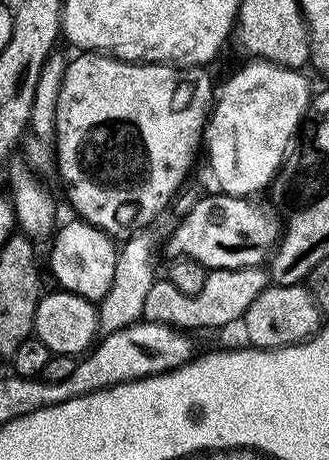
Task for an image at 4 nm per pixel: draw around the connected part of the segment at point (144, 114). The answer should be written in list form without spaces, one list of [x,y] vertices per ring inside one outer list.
[[[78,52],[75,58],[69,59],[66,72],[60,84],[60,96],[56,108],[57,119],[54,121],[56,137],[56,162],[62,165],[62,178],[66,181],[66,190],[70,193],[70,206],[83,222],[100,228],[115,240],[125,240],[130,235],[140,232],[146,227],[153,227],[168,207],[175,201],[176,195],[183,189],[186,177],[194,166],[194,157],[200,154],[204,135],[208,127],[208,119],[212,114],[212,101],[216,96],[216,86],[210,83],[209,69],[183,68],[168,66],[160,62],[125,62],[122,58],[114,58],[101,52]]]

